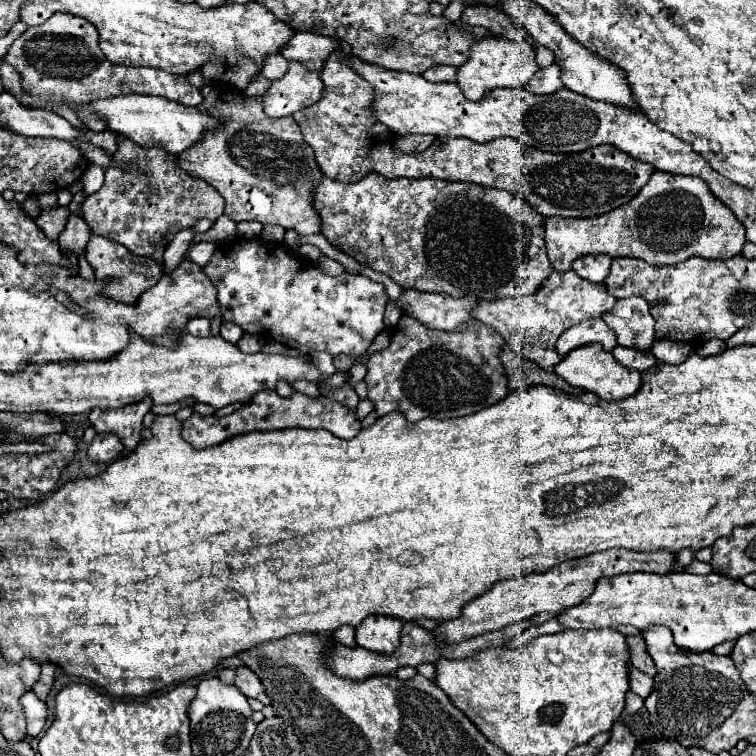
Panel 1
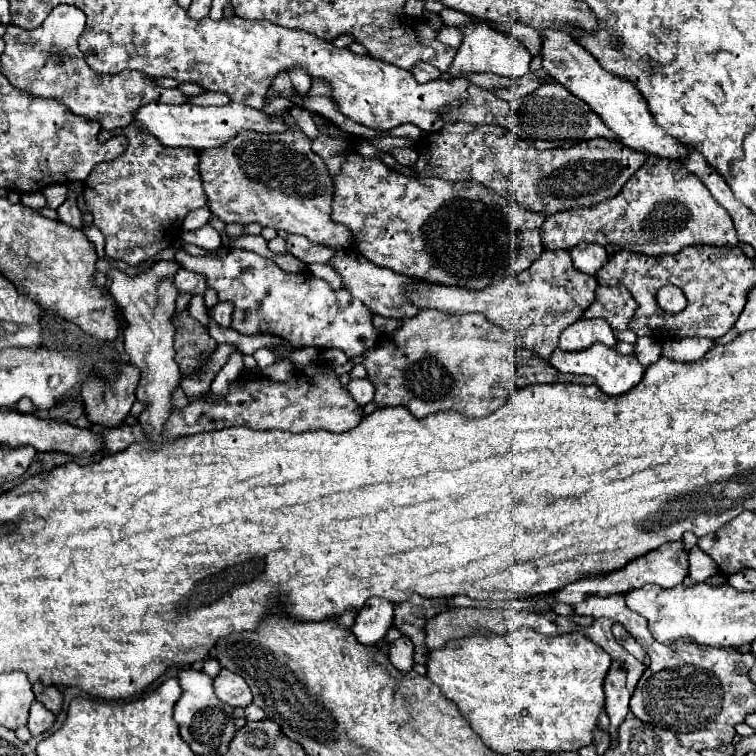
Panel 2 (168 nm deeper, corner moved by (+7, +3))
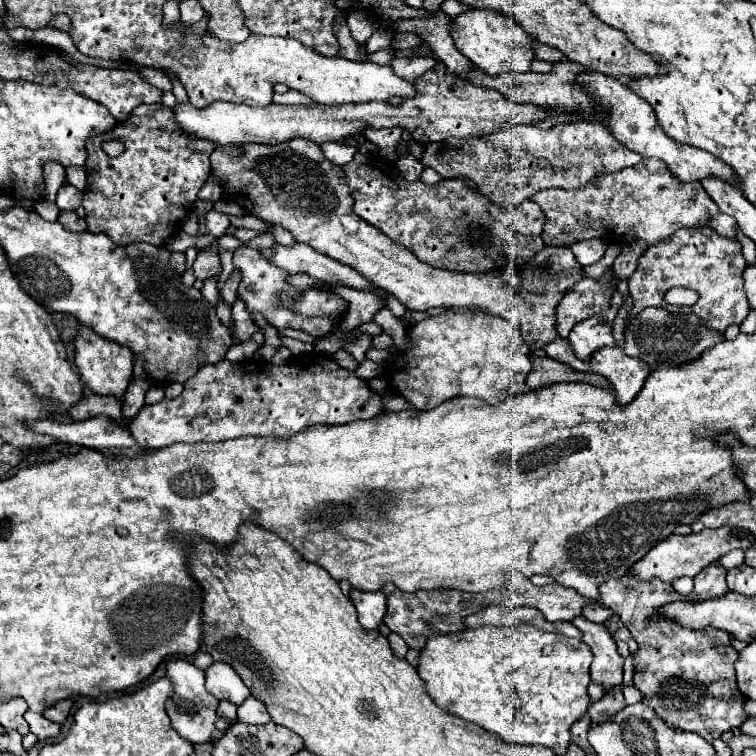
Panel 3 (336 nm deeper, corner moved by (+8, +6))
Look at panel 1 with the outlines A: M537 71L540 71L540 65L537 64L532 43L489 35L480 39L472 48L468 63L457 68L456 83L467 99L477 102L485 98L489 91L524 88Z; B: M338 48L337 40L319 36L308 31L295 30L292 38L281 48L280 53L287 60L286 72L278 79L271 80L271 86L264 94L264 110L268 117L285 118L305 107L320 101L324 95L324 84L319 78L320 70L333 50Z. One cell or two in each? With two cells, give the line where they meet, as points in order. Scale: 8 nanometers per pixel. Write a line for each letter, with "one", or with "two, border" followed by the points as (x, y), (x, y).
A: one
B: two, border (287, 61), (289, 59), (300, 60), (311, 69), (319, 70)

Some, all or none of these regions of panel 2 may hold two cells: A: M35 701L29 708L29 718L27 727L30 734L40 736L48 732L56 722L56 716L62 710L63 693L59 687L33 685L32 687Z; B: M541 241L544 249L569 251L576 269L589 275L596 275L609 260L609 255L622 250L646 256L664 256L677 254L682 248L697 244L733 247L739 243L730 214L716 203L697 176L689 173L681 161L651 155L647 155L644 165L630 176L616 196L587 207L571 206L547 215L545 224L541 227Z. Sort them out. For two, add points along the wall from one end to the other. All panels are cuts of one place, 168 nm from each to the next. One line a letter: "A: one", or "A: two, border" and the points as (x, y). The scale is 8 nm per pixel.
A: two, border (35, 701), (41, 703), (55, 716)
B: two, border (568, 250), (580, 241), (589, 241), (599, 243), (608, 255)

